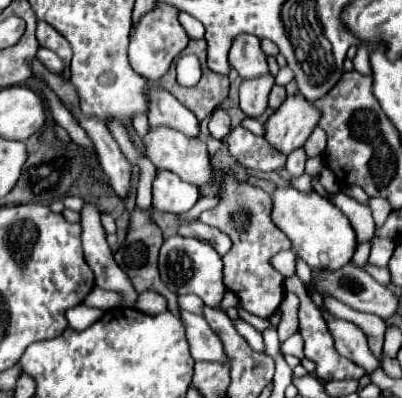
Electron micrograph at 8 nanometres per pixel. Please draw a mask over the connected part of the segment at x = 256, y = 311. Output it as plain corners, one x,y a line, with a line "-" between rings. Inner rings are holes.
226,171
218,181
220,187
220,201
214,209
208,209
200,215
200,221
212,225
226,233
232,239
232,249
222,257
224,259
224,285
238,297
244,311
260,317
270,319
284,299
284,277
270,265
270,257
278,251
290,249
288,237
270,221
272,199
266,191
256,185
240,183
234,173
-
230,187
252,187
244,193
232,193
-
238,213
246,215
246,225
238,225

